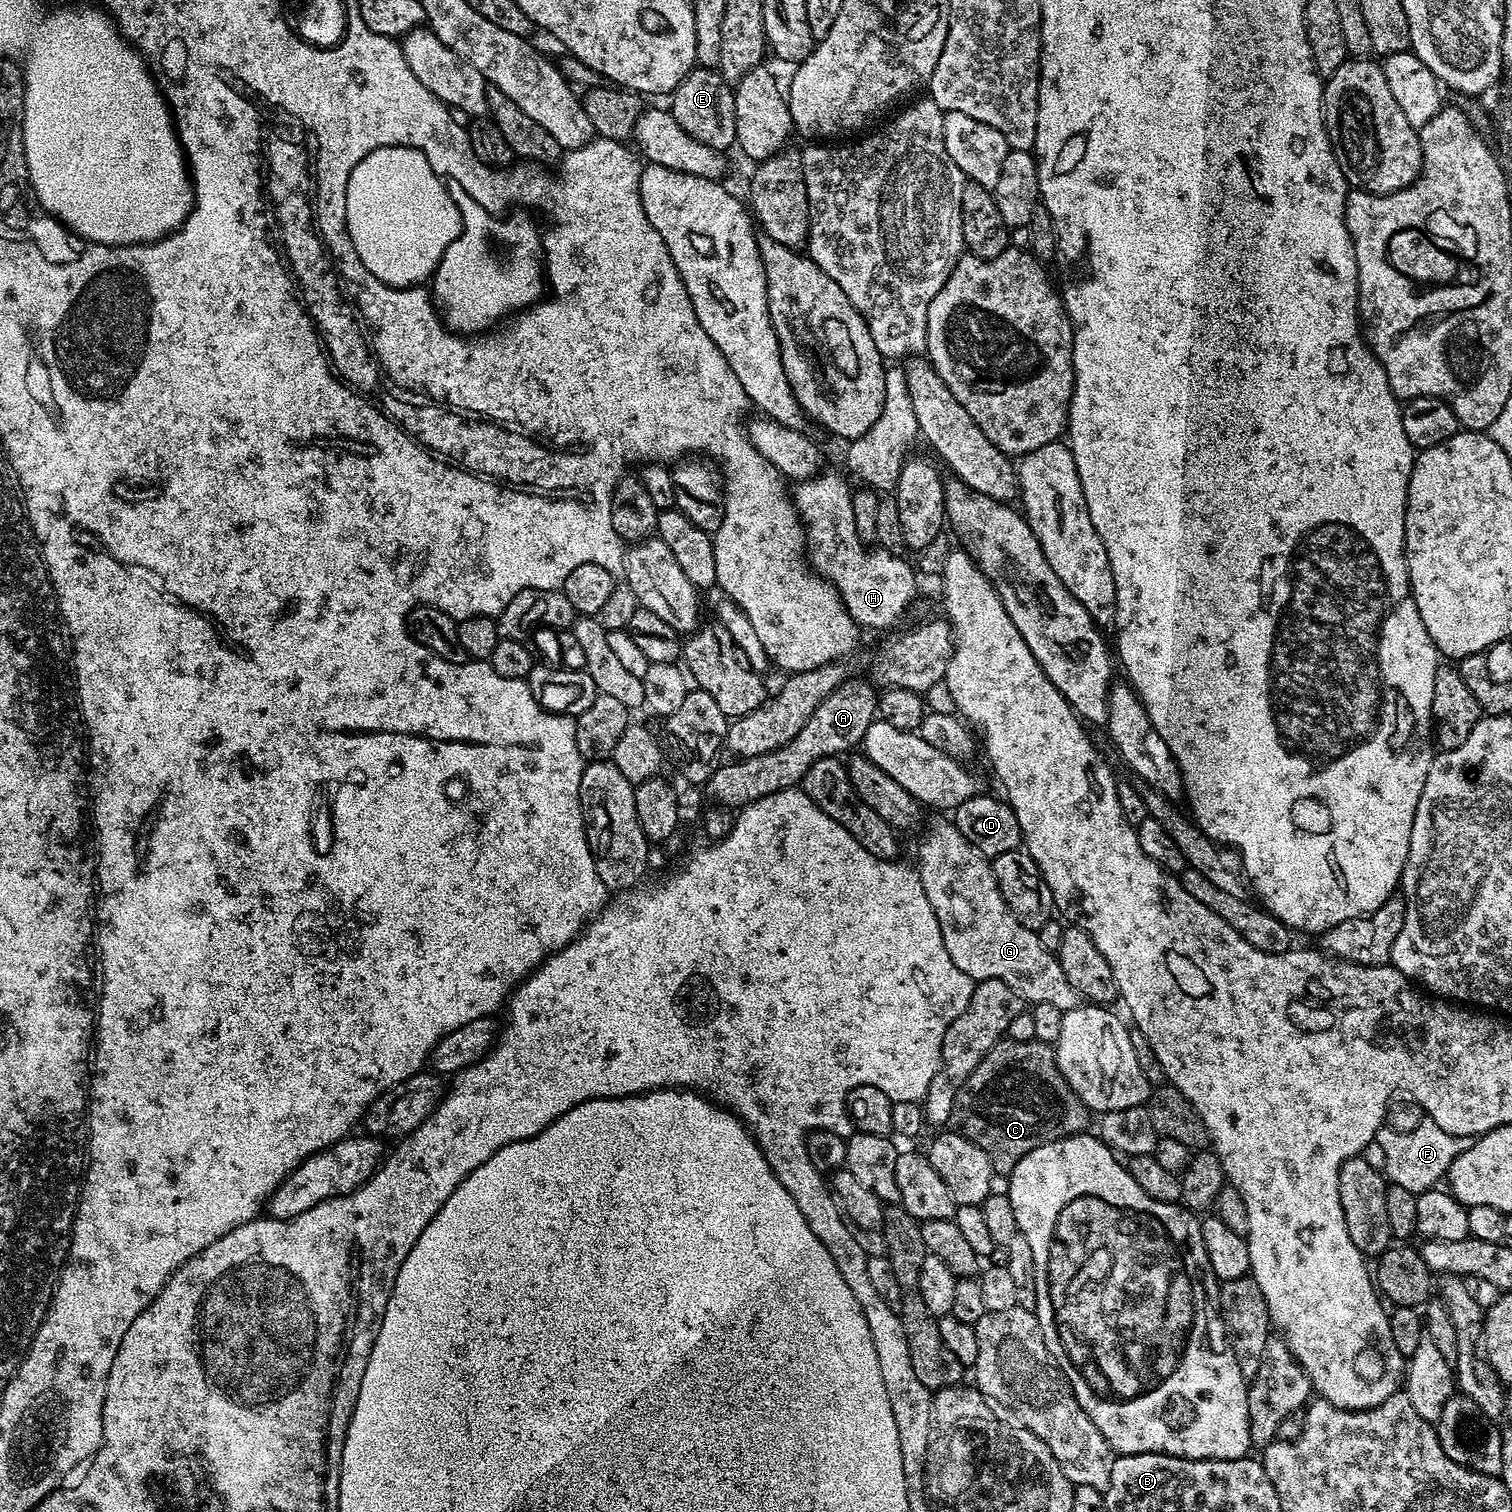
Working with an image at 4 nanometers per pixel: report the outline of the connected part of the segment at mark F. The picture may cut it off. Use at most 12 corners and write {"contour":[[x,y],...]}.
{"contour":[[1430,1118],[1409,1132],[1379,1128],[1391,1183],[1437,1187],[1473,1137]]}

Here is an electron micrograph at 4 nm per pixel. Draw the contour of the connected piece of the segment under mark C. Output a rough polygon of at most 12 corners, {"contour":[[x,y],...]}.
{"contour":[[997,1042],[958,1090],[951,1131],[1011,1176],[1079,1136],[1090,1110],[1053,1045]]}

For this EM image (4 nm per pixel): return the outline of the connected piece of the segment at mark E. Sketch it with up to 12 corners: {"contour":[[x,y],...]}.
{"contour":[[692,69],[670,93],[672,116],[702,146],[736,143],[734,88]]}

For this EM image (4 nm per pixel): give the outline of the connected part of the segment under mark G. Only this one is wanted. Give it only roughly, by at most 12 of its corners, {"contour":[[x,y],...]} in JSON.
{"contour":[[940,814],[918,871],[950,962],[1064,1013],[1082,998]]}

